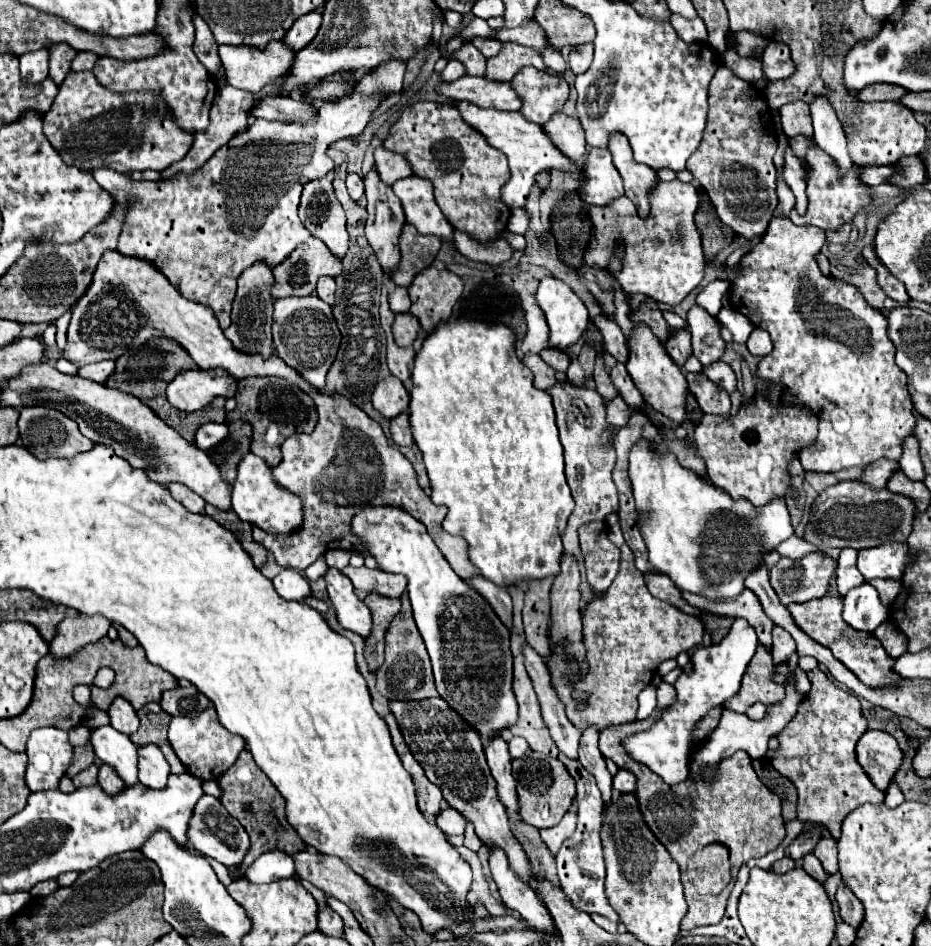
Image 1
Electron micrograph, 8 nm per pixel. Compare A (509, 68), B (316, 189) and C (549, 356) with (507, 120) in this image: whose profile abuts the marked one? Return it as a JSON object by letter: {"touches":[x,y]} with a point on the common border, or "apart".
{"A":"apart","B":"apart","C":"apart"}

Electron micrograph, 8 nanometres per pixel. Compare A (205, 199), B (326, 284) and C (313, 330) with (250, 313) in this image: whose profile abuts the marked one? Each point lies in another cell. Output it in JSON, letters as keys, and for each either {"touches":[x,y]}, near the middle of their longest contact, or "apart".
{"A":{"touches":[237,287]},"B":"apart","C":{"touches":[271,325]}}

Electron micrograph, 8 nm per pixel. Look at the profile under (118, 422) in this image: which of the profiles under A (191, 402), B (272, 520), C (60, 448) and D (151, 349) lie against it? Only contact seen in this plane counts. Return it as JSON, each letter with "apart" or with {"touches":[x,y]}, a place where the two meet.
{"A":"apart","B":{"touches":[231,497]},"C":{"touches":[64,415]},"D":{"touches":[150,409]}}

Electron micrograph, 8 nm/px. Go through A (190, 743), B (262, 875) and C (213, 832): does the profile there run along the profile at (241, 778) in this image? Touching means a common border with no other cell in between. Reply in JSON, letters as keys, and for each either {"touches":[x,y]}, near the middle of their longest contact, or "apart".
{"A":{"touches":[234,763]},"B":{"touches":[268,851]},"C":{"touches":[244,829]}}

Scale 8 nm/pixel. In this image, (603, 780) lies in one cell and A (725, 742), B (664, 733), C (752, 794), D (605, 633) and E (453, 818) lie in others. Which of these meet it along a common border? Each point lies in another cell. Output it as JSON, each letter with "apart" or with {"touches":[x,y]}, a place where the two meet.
{"A":"apart","B":"apart","C":{"touches":[599,747]},"D":{"touches":[591,727]},"E":"apart"}

